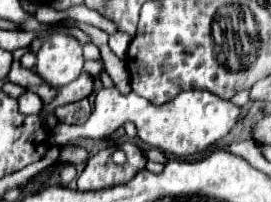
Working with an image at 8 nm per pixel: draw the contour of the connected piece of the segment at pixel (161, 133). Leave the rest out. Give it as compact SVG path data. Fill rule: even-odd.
M112 87L112 89L100 89L96 93L94 111L84 125L58 123L52 131L52 143L64 145L68 141L76 143L80 137L108 137L118 127L132 121L138 129L138 137L144 143L148 143L150 147L156 147L168 155L186 157L186 155L200 153L200 151L212 147L218 139L226 137L238 123L240 113L242 113L242 107L238 107L222 97L216 97L214 93L184 91L164 105L152 105L150 101L144 101L144 97L138 97L136 93L122 95L116 87Z

